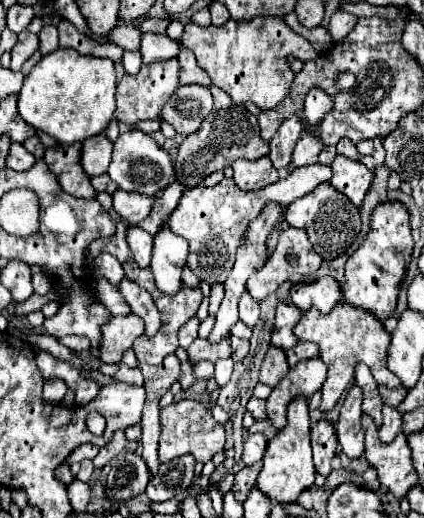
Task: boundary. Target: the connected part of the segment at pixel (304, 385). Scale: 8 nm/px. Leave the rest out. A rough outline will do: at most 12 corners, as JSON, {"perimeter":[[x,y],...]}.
{"perimeter":[[306,359],[288,371],[266,401],[268,419],[286,427],[286,407],[322,389],[322,359]]}

